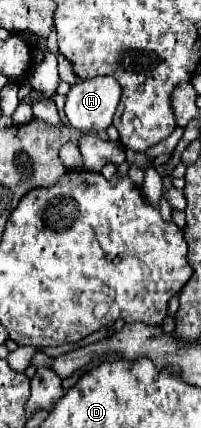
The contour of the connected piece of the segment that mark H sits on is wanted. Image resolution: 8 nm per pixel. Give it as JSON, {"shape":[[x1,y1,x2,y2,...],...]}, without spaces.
{"shape":[[112,76,76,82,66,96,66,118,74,128,96,134,112,124,112,116,120,102,120,84]]}

